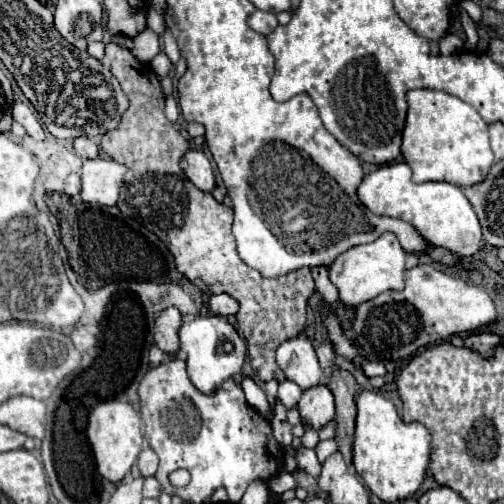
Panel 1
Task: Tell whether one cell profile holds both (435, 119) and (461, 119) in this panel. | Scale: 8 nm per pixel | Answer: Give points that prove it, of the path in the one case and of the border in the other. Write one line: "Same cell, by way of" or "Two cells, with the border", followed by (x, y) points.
Same cell, by way of (448, 121)

